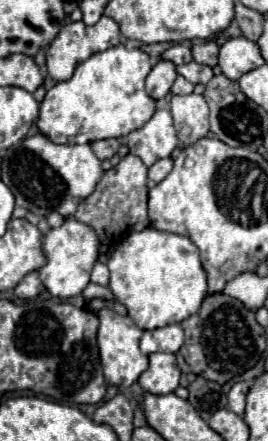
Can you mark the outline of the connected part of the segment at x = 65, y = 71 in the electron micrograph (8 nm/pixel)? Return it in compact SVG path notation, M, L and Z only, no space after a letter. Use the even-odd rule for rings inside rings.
M102 17L96 25L88 27L84 25L82 21L76 21L76 23L68 23L60 29L60 33L56 35L56 39L50 43L48 51L46 51L46 69L48 69L48 75L54 79L54 81L68 81L76 69L78 63L86 61L90 55L94 53L100 53L100 51L106 51L114 45L120 43L120 29L118 29L118 23L110 17Z

